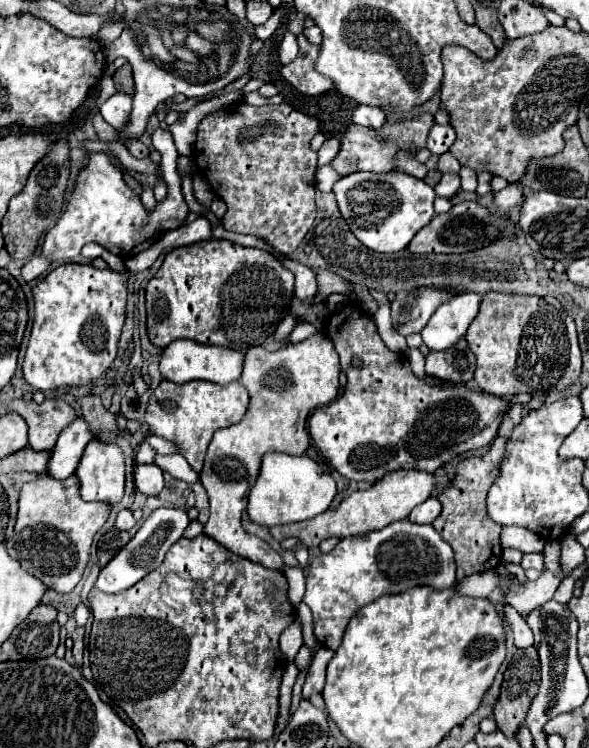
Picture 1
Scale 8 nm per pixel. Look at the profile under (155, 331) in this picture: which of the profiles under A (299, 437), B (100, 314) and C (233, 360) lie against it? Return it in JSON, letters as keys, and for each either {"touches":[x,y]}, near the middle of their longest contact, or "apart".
{"A":{"touches":[253,346]},"B":"apart","C":{"touches":[204,344]}}

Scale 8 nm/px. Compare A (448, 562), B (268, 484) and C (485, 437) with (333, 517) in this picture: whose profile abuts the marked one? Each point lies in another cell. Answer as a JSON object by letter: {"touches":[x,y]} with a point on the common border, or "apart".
{"A":{"touches":[374,530]},"B":{"touches":[299,522]},"C":{"touches":[404,468]}}

